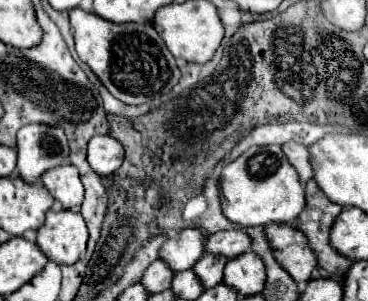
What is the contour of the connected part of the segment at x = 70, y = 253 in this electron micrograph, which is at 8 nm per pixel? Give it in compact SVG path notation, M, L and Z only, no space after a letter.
M50 210L46 214L46 222L38 228L36 244L48 260L52 260L56 264L74 264L86 252L86 240L88 240L88 230L86 230L86 224L78 212L72 212L72 210L54 212L54 210Z

